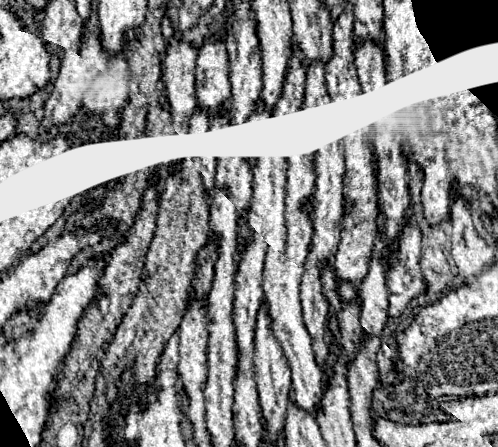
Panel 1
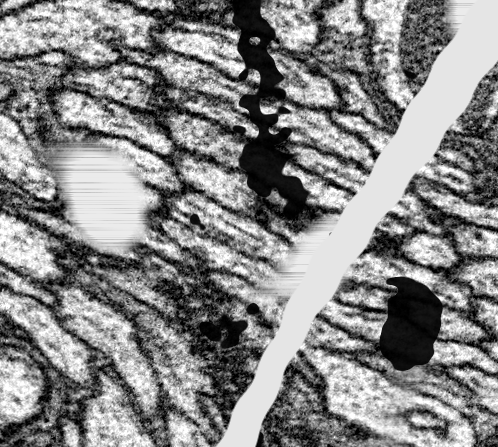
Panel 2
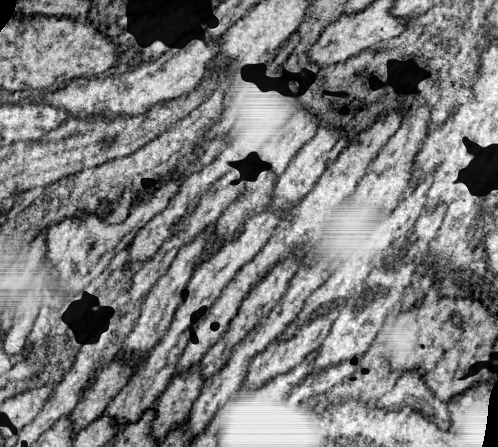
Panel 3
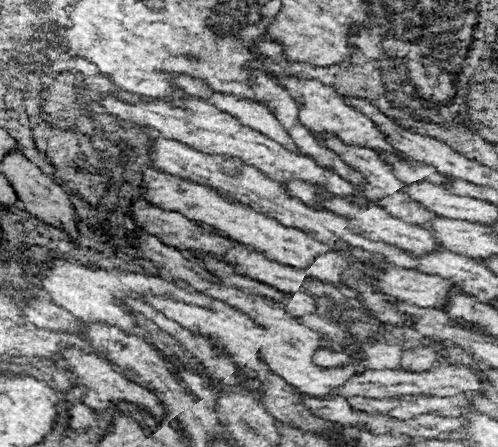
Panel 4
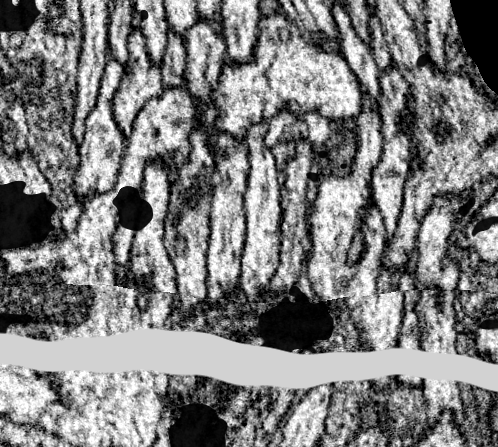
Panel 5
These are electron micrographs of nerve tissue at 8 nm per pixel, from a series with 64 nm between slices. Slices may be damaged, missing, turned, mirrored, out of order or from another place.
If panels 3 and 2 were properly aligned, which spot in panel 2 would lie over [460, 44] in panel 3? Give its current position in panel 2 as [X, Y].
[15, 68]

